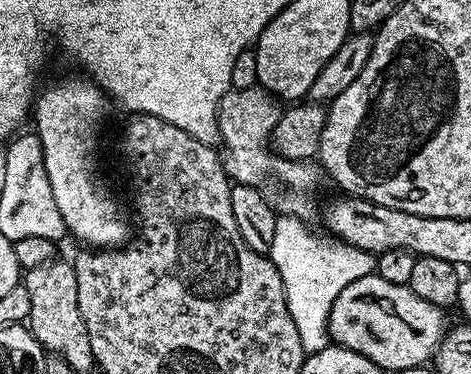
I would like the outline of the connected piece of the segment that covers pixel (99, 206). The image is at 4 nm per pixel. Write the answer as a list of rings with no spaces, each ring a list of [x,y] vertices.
[[[82,74],[79,80],[58,80],[43,92],[41,89],[32,105],[32,120],[38,123],[36,134],[44,150],[48,182],[52,182],[53,197],[60,206],[66,231],[82,246],[94,250],[125,245],[132,236],[132,228],[130,232],[130,224],[117,198],[98,173],[98,135],[110,108],[112,101],[106,91],[86,74]]]

